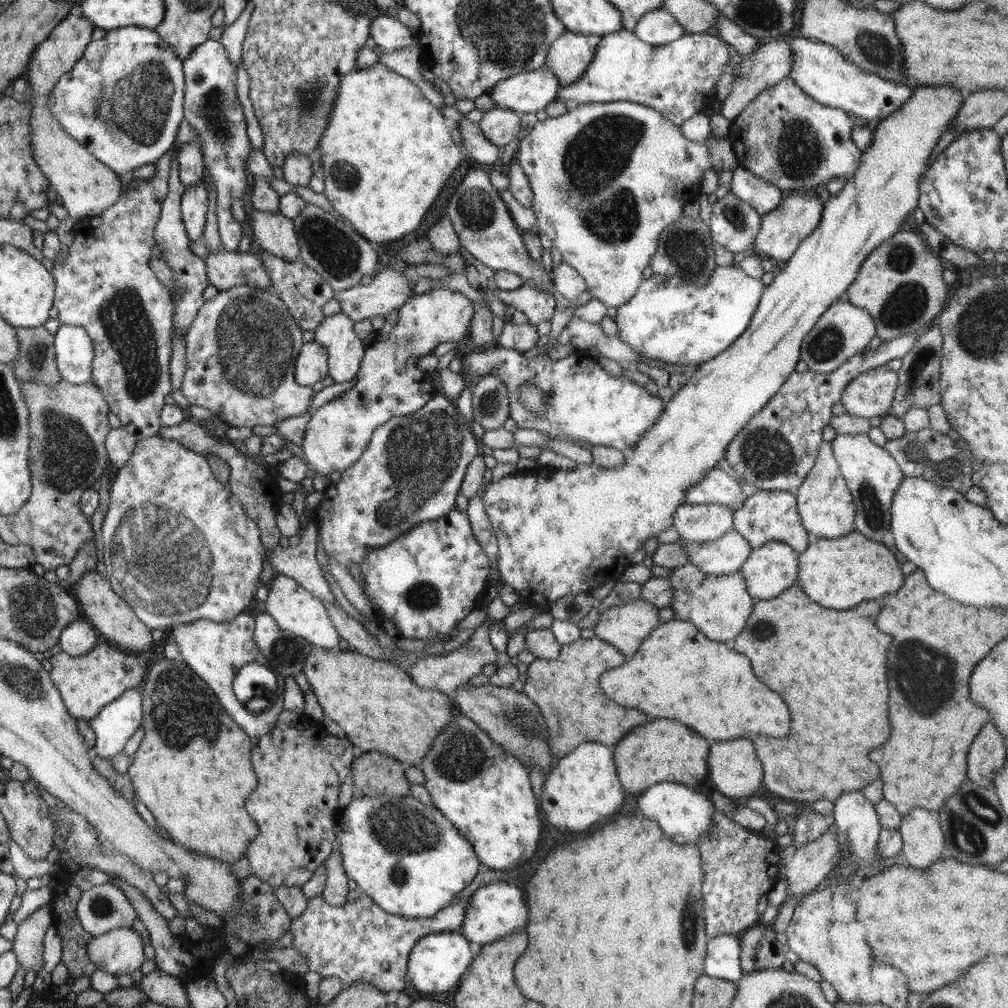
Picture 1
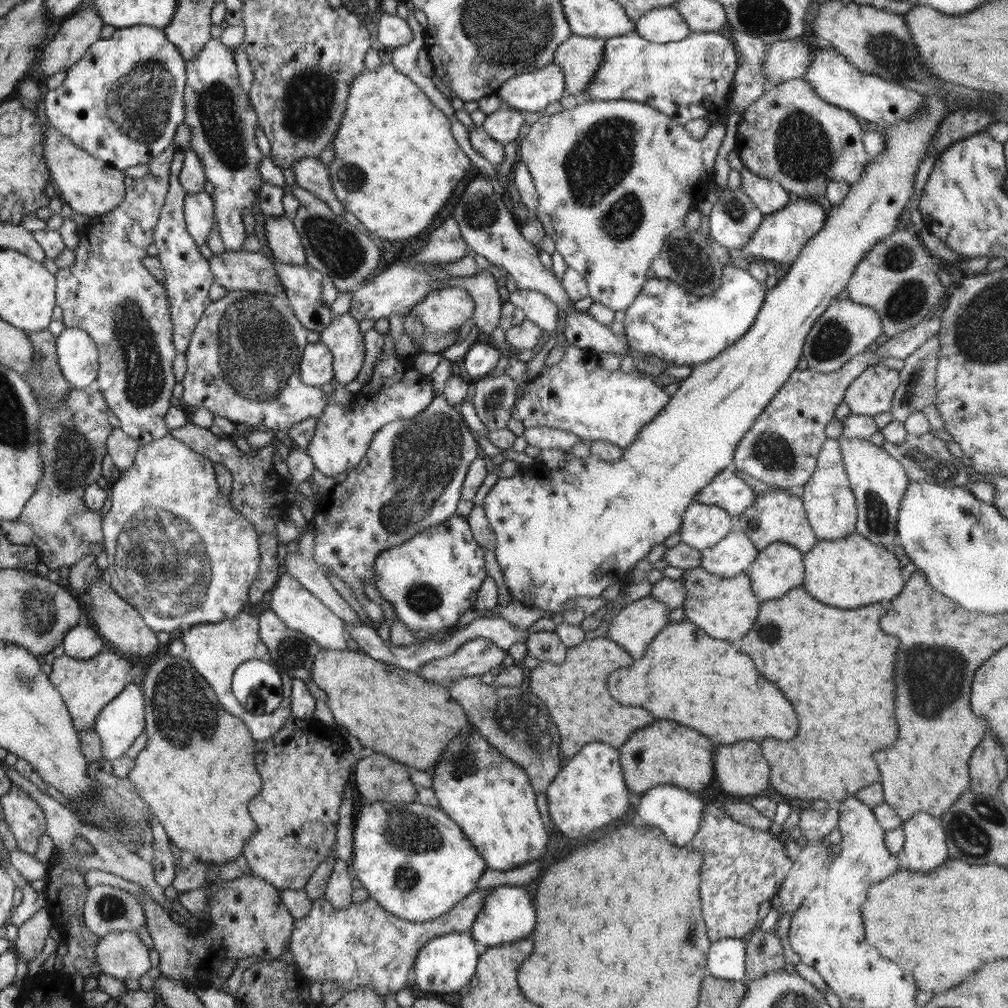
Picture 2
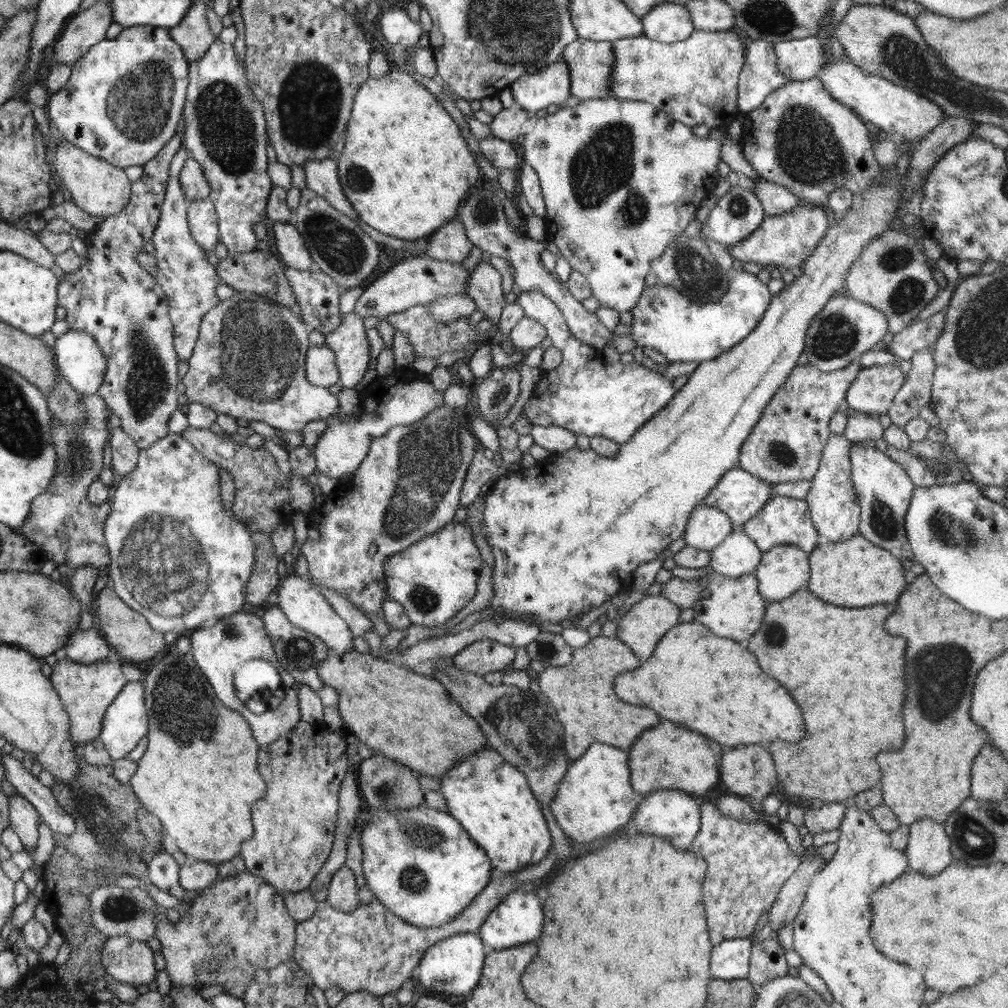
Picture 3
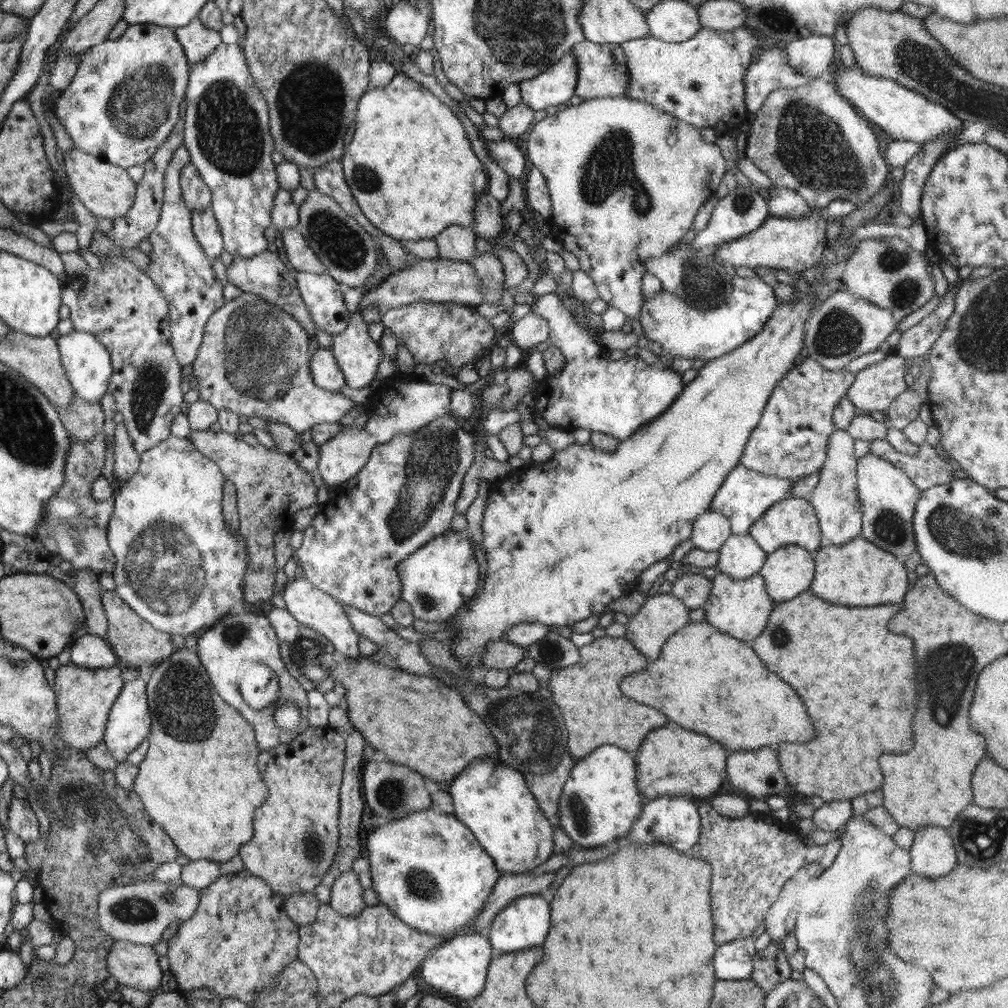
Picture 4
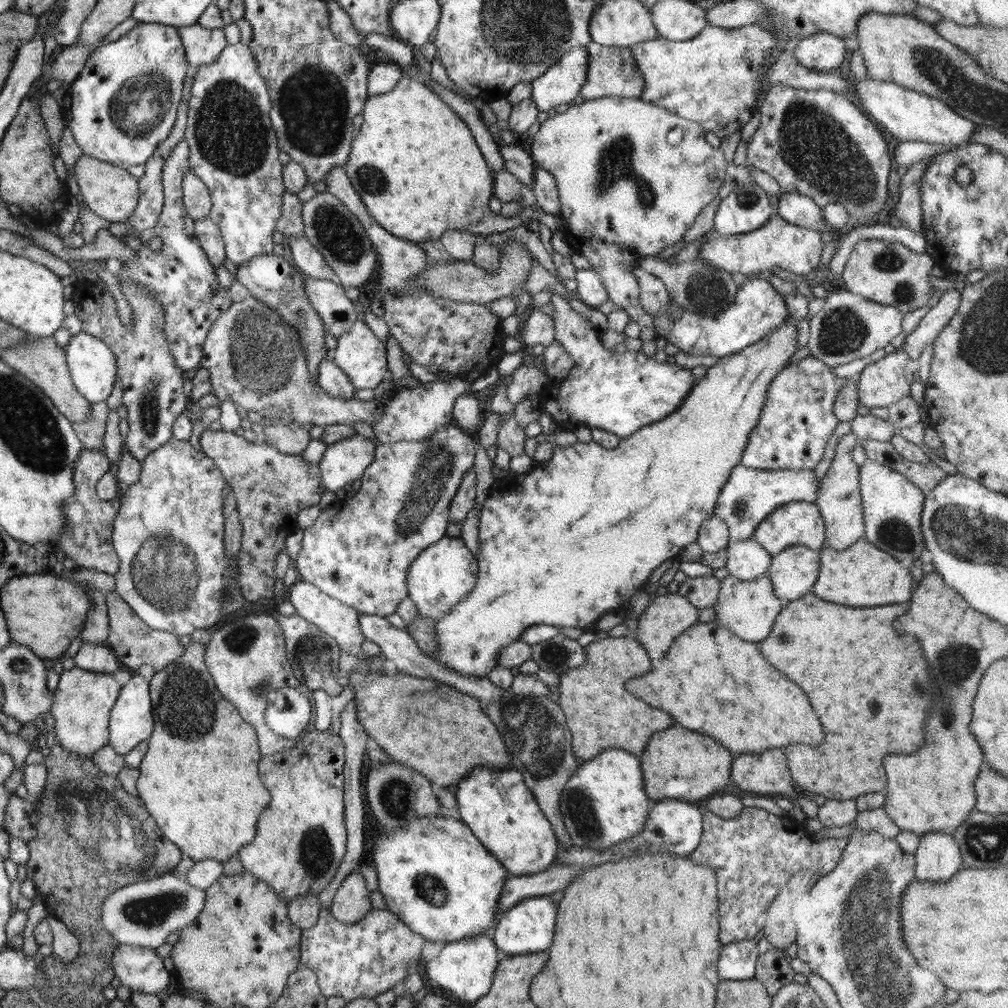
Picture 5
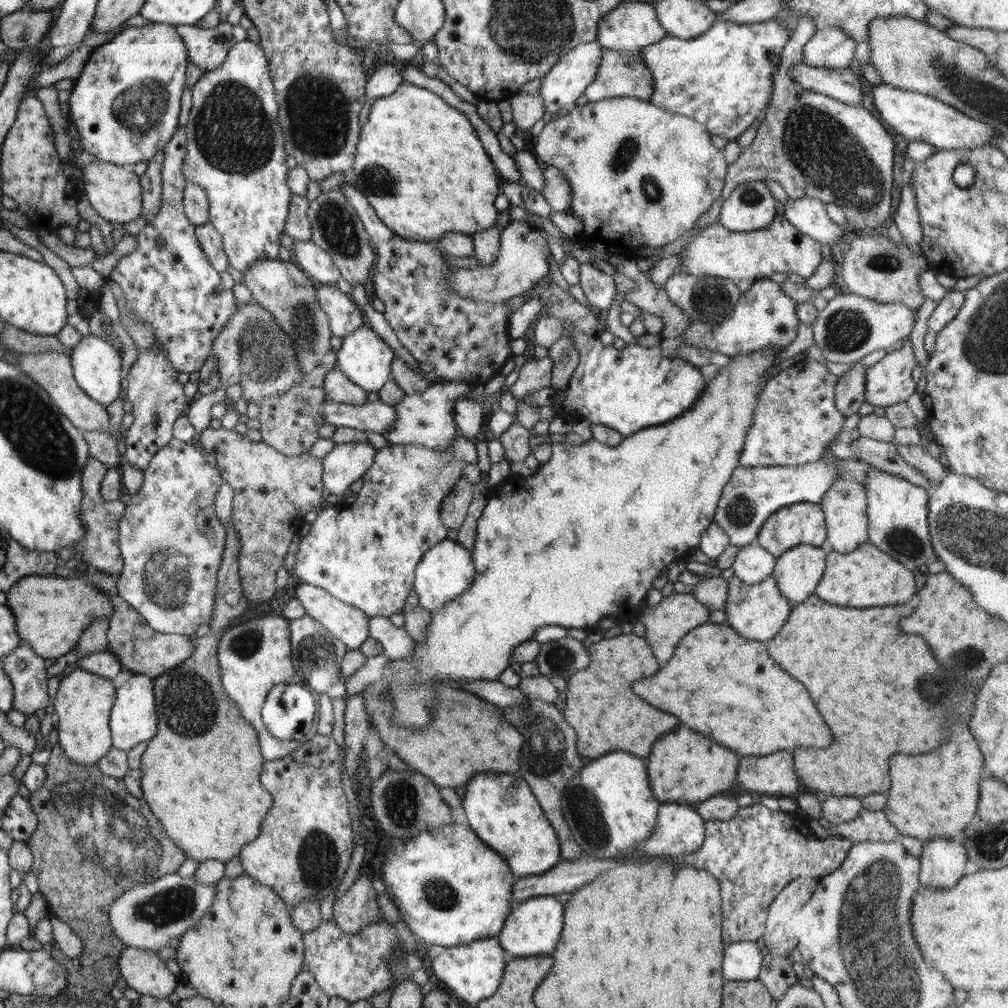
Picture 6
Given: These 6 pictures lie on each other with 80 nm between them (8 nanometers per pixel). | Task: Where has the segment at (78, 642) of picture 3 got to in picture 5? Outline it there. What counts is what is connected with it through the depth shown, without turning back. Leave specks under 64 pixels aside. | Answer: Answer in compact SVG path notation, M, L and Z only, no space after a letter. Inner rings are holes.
M83 642L73 659L77 668L82 668L88 672L110 674L110 676L123 668L118 663L117 656L107 645L96 643Z

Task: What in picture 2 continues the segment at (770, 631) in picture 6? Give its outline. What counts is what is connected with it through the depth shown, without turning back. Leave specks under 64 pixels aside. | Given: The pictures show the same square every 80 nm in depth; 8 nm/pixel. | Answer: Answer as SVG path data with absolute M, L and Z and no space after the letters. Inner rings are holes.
M702 567L684 569L685 601L681 604L685 618L693 622L712 638L737 643L751 630L759 613L761 602L754 596L747 573L733 577L712 574Z

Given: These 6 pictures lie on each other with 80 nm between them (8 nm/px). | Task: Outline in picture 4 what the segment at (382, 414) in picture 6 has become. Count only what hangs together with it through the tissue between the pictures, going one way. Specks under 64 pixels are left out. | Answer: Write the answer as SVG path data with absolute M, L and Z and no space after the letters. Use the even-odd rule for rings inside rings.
M243 292L216 309L211 317L206 322L201 345L191 364L191 376L183 379L183 382L188 383L196 380L199 400L209 402L218 411L229 408L243 419L251 416L271 419L300 433L310 430L315 424L338 422L354 408L356 402L344 397L342 393L314 384L309 365L314 352L311 351L308 334L284 309L270 304L258 295Z

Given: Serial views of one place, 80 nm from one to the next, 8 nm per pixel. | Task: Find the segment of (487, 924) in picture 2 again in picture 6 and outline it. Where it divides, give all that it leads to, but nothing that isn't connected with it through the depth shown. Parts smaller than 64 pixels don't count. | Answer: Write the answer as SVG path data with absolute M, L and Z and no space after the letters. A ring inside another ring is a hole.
M554 895L526 899L509 912L501 932L497 934L500 946L514 957L551 955L560 942L564 920L564 905Z

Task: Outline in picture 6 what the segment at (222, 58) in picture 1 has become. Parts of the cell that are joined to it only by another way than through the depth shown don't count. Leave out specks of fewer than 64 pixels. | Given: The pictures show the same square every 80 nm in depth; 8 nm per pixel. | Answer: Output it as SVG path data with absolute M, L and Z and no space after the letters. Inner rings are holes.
M245 39L228 51L219 67L203 72L191 87L192 108L184 128L187 134L184 178L202 188L209 202L209 222L222 239L229 264L243 274L256 260L280 258L280 238L290 214L292 190L286 185L288 166L284 157L284 135L277 121L277 102L270 78L269 62L259 44Z

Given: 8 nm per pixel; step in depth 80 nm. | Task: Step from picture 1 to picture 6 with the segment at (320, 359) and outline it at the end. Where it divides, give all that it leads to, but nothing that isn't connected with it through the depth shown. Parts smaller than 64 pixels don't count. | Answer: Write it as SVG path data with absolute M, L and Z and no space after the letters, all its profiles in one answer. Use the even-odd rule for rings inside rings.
M338 368L329 370L324 377L325 400L340 404L364 404L368 392L353 382Z

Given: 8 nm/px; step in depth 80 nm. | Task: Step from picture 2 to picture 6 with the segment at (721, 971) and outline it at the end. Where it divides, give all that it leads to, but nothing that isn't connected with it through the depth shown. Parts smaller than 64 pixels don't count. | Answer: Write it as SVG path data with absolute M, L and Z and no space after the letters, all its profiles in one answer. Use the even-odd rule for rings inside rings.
M741 941L725 945L722 974L728 981L756 980L763 956L755 942Z

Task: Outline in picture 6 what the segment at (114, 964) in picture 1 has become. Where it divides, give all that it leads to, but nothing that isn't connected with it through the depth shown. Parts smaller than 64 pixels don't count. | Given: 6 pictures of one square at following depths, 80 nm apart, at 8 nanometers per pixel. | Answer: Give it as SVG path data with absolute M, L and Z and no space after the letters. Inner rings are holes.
M128 947L124 952L120 952L118 968L121 977L132 990L146 996L174 999L174 989L177 987L176 975L166 967L165 962L160 959L157 952Z

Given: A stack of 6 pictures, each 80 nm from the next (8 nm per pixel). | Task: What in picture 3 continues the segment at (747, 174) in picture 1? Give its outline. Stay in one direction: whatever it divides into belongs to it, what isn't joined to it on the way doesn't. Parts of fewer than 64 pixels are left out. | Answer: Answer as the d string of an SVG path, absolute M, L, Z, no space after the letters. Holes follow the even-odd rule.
M756 179L754 195L760 200L765 215L780 216L786 212L794 212L802 203L790 190L768 182L766 179Z

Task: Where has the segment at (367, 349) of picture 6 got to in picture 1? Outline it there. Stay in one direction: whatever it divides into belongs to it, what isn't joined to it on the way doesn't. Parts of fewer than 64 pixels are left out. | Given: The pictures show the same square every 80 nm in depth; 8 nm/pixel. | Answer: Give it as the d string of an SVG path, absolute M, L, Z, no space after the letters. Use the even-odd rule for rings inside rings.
M342 313L325 316L314 331L314 341L326 348L328 374L334 382L348 382L357 375L365 353L363 340L354 331L354 321Z

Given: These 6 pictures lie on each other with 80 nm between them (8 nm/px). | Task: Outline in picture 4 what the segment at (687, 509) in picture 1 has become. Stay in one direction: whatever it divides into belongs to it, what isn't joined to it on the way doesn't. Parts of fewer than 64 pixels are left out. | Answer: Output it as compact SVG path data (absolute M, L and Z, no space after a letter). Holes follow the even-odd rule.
M708 509L696 517L689 539L696 549L716 552L720 550L731 533L728 519L723 514Z

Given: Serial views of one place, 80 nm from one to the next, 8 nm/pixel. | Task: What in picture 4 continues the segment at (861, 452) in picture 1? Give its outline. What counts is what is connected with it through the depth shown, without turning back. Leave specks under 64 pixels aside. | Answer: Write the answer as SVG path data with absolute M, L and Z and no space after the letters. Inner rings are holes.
M868 451L857 457L857 491L863 514L860 536L873 542L878 548L891 552L910 570L910 582L914 582L914 566L922 562L916 550L912 517L920 489L902 472L900 468Z

